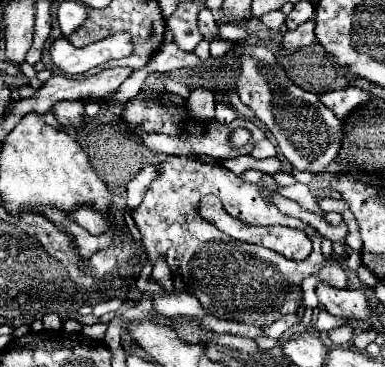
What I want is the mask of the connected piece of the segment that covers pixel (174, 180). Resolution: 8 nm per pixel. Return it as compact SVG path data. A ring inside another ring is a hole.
M169 157L169 161L165 161L165 163L161 163L157 167L157 177L149 185L143 203L137 209L131 211L131 217L133 217L135 225L137 225L137 229L141 231L143 245L145 245L145 251L147 251L151 261L155 261L159 255L165 255L171 269L181 267L181 273L185 277L185 285L189 285L189 293L195 295L203 305L213 307L221 315L231 315L239 323L257 325L257 327L269 325L269 323L277 321L281 315L293 313L293 311L299 309L301 297L303 297L301 281L307 275L315 273L321 281L327 281L329 285L335 285L339 289L347 287L345 269L337 261L327 261L321 255L321 233L317 233L317 229L313 229L311 225L307 225L307 223L303 223L299 219L283 215L273 205L270 198L265 199L265 195L259 191L259 185L261 185L260 190L264 186L269 188L272 193L278 194L276 181L269 174L265 174L259 183L245 183L237 175L233 175L229 169L225 169L221 165L207 163L207 161L201 161L197 157ZM209 193L221 197L225 211L229 215L237 217L243 223L249 223L249 225L289 225L289 227L303 229L313 241L313 253L303 261L295 261L295 259L287 259L287 257L283 257L279 253L273 253L271 249L265 249L265 247L259 247L259 245L249 245L249 243L243 243L243 241L237 241L237 239L229 237L227 233L221 233L211 223L203 221L195 211L197 201L203 195L209 195Z

